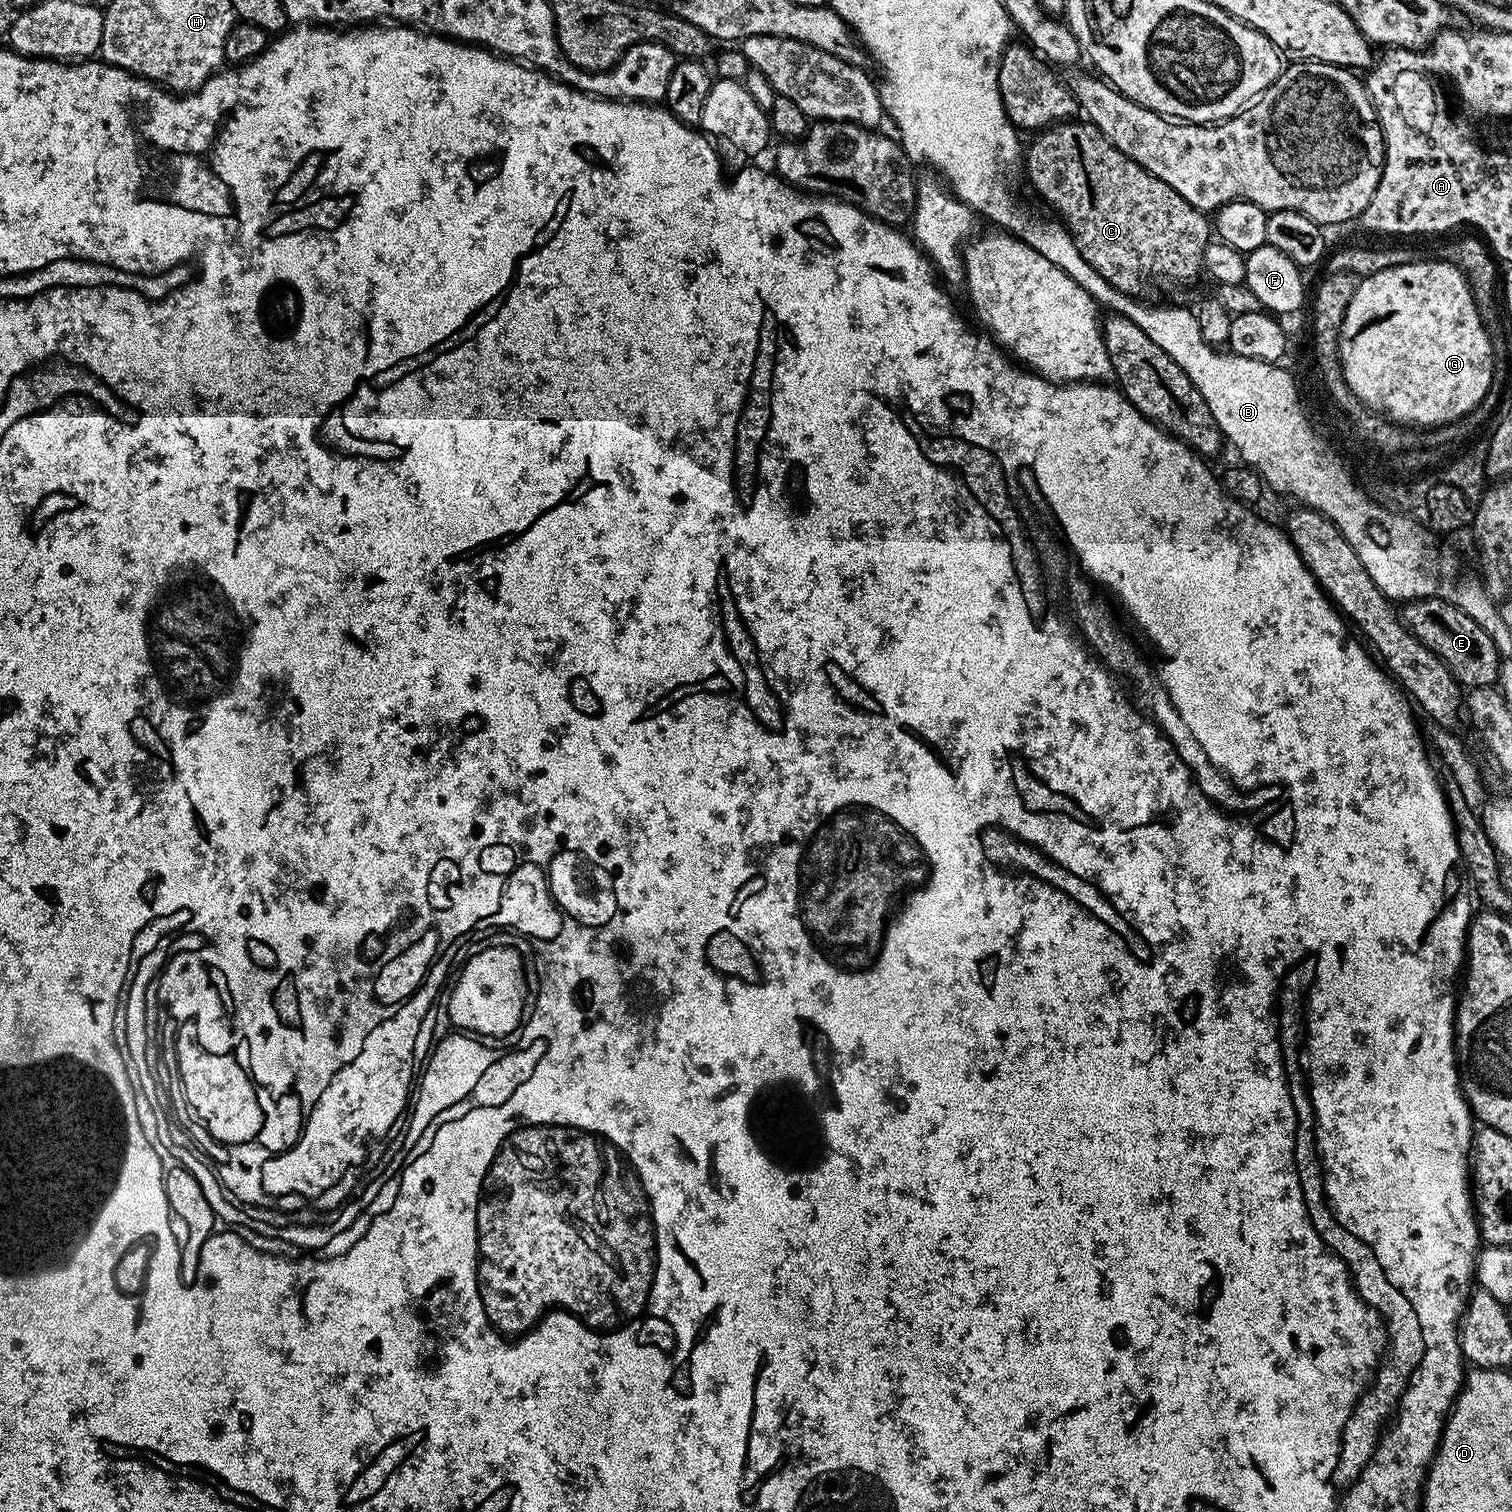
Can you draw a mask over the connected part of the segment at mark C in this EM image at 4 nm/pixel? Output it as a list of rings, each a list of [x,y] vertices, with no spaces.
[[[1087,122],[1076,123],[1049,124],[1047,128],[1037,131],[1033,135],[1036,137],[1033,138],[1032,145],[1029,148],[1027,145],[1026,160],[1028,156],[1028,180],[1032,183],[1033,190],[1061,216],[1057,217],[1063,221],[1074,238],[1082,258],[1086,258],[1086,262],[1090,262],[1090,266],[1094,266],[1094,270],[1098,270],[1098,274],[1102,274],[1102,278],[1106,278],[1106,282],[1110,282],[1110,286],[1129,294],[1139,293],[1138,290],[1143,286],[1147,276],[1161,276],[1164,280],[1192,280],[1196,275],[1201,275],[1204,266],[1204,251],[1210,243],[1209,217],[1205,213],[1199,212],[1194,206],[1190,206],[1190,202],[1186,202],[1186,198],[1182,198],[1182,194],[1178,194],[1178,190],[1166,186],[1166,182],[1154,178],[1154,174],[1150,174],[1145,168],[1138,166],[1138,162],[1134,162],[1134,158],[1126,158],[1126,154],[1122,154],[1122,150],[1118,150],[1118,146],[1114,146],[1114,142],[1110,142],[1106,138],[1106,134],[1102,134],[1102,130],[1098,130]]]

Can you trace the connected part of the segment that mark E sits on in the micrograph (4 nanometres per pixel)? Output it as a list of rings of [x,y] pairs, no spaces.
[[[1437,595],[1428,596],[1425,600],[1409,600],[1403,605],[1402,619],[1426,650],[1434,650],[1434,654],[1446,662],[1450,674],[1454,674],[1456,681],[1465,689],[1491,688],[1499,681],[1502,657],[1490,634],[1486,634],[1470,614],[1458,610],[1458,606],[1449,600]]]

